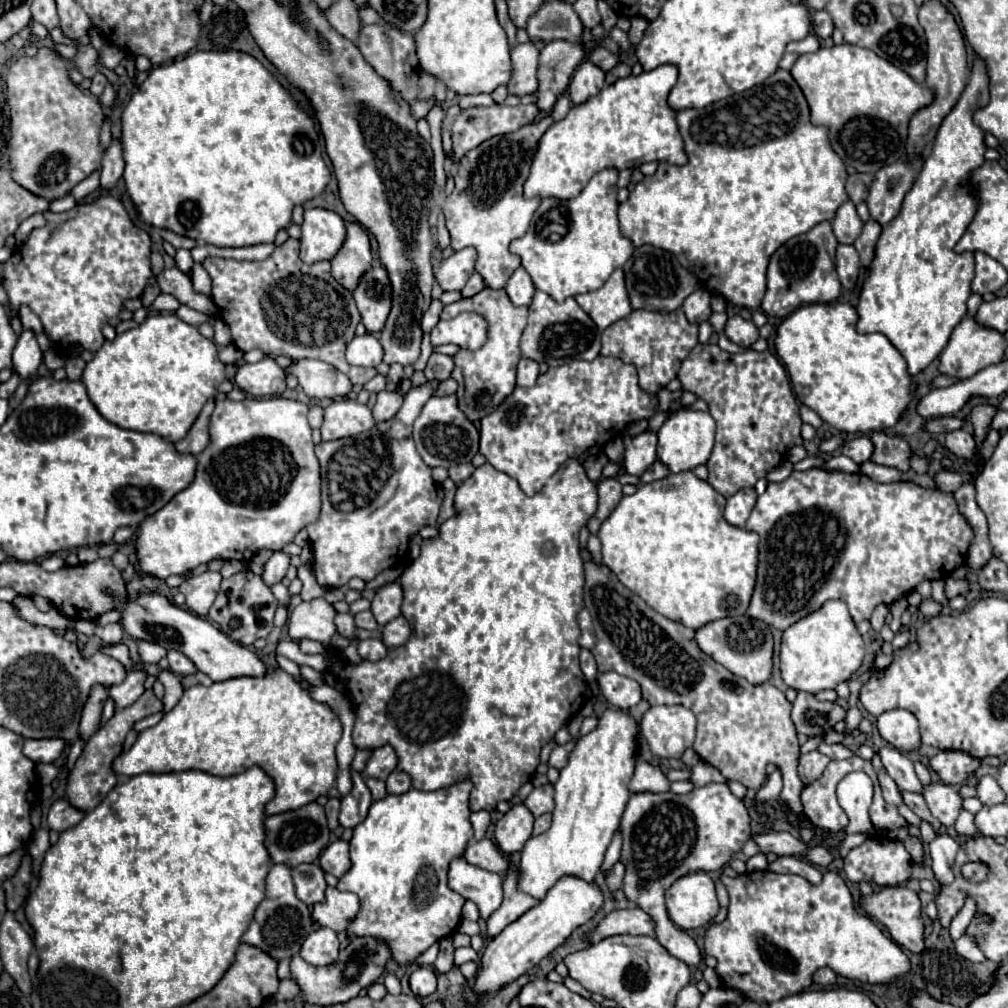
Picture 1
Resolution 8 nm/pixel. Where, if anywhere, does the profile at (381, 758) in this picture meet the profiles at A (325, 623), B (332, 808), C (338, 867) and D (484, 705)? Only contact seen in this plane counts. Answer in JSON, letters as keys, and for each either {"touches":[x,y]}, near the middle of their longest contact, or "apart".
{"A":"apart","B":"apart","C":"apart","D":{"touches":[393,748]}}

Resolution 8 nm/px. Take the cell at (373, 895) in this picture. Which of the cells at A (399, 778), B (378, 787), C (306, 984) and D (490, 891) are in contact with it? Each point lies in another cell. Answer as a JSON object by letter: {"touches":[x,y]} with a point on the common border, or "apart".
{"A":{"touches":[399,793]},"B":{"touches":[381,797]},"C":{"touches":[378,939]},"D":{"touches":[447,879]}}

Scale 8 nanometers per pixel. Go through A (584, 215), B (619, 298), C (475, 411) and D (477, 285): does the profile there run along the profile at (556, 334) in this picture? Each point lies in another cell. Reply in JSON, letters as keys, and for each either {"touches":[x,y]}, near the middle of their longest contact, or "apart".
{"A":{"touches":[552,297]},"B":{"touches":[588,314]},"C":{"touches":[523,331]},"D":"apart"}

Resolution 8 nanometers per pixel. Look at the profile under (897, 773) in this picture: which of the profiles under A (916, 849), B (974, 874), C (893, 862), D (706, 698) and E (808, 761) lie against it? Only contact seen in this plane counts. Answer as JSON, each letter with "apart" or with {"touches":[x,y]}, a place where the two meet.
{"A":"apart","B":"apart","C":"apart","D":"apart","E":"apart"}

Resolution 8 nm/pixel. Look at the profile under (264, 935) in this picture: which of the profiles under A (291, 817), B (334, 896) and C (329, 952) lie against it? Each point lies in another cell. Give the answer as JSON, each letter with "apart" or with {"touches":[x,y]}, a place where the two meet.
{"A":{"touches":[283,864]},"B":{"touches":[311,914]},"C":{"touches":[303,941]}}

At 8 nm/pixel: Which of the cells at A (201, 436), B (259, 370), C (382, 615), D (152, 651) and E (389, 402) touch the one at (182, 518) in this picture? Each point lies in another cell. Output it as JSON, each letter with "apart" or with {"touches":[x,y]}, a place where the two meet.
{"A":{"touches":[208,429]},"B":{"touches":[255,397]},"C":"apart","D":"apart","E":"apart"}

